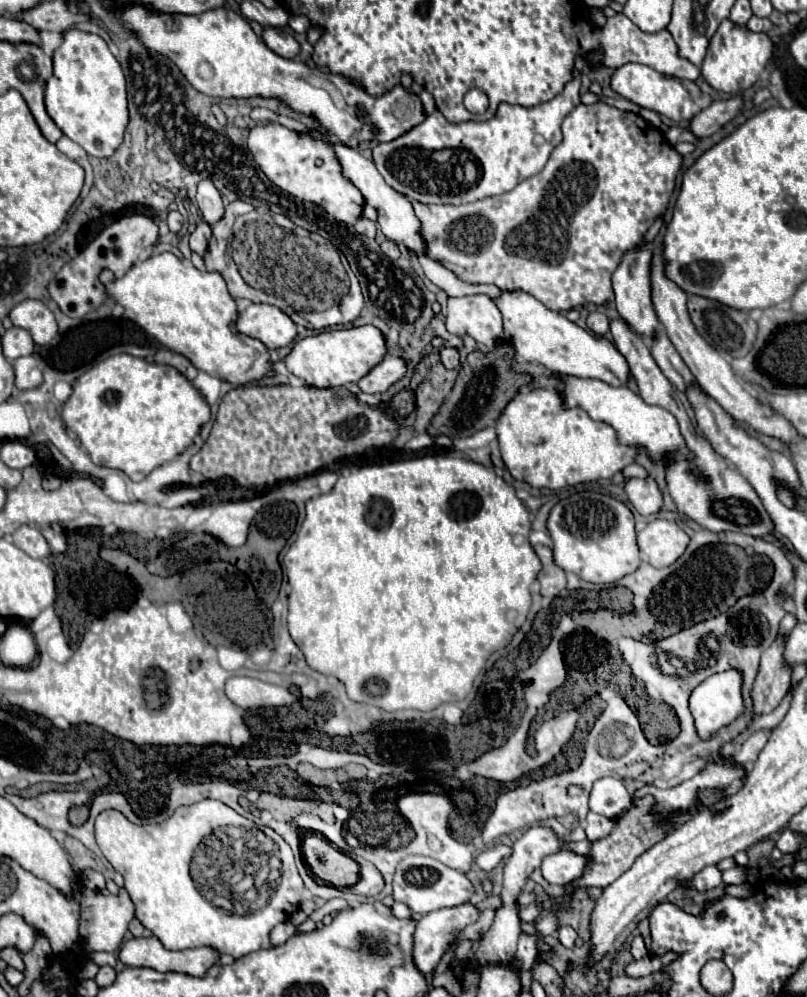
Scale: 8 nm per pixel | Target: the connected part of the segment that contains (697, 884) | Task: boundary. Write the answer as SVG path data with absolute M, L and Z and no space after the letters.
M711 865L711 867L705 867L703 871L699 871L697 875L693 875L691 879L681 881L679 885L681 887L691 887L691 889L697 889L697 891L707 891L707 889L719 887L721 883L723 883L721 881L721 873L717 871L715 865Z

